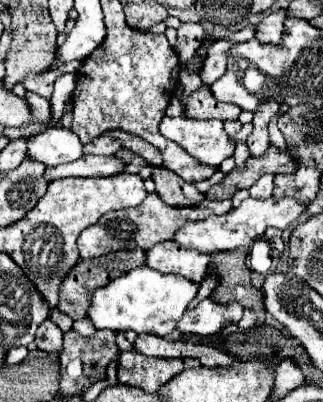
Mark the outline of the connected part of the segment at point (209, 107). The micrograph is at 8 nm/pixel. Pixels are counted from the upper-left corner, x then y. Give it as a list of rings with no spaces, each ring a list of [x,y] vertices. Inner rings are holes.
[[[202,86],[202,88],[194,90],[188,96],[188,102],[186,102],[186,116],[196,118],[196,120],[208,120],[208,118],[238,120],[240,112],[242,112],[242,108],[238,108],[234,104],[216,102],[216,98],[212,96],[208,86]]]

